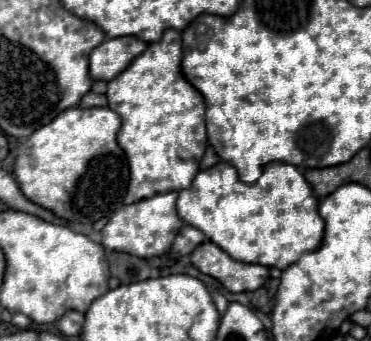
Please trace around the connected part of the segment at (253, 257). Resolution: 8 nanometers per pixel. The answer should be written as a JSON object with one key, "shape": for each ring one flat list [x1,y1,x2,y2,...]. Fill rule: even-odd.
{"shape":[[218,162,208,170,200,170,190,188,180,190,176,208,186,224,202,230,214,244,218,244,234,260,262,264,268,268,286,270,302,254,318,250,324,238,324,220,318,214,318,198,314,196,314,190,306,182,298,166,292,164,274,162,264,170,258,182,246,184,238,178,234,166,230,166,228,162]]}

